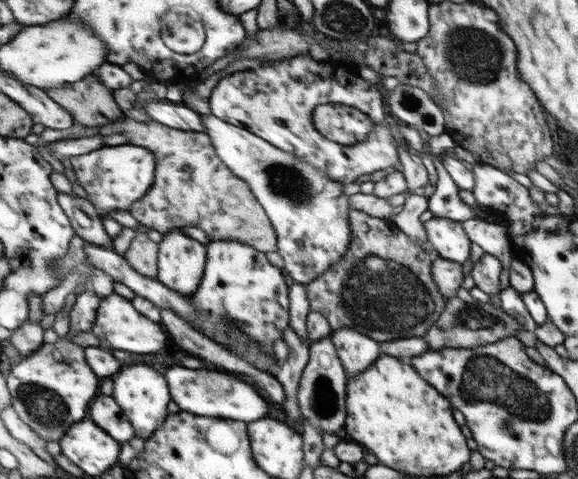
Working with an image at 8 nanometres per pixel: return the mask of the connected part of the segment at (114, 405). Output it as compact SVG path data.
M101 394L91 405L91 418L120 443L135 438L135 429L115 397Z

